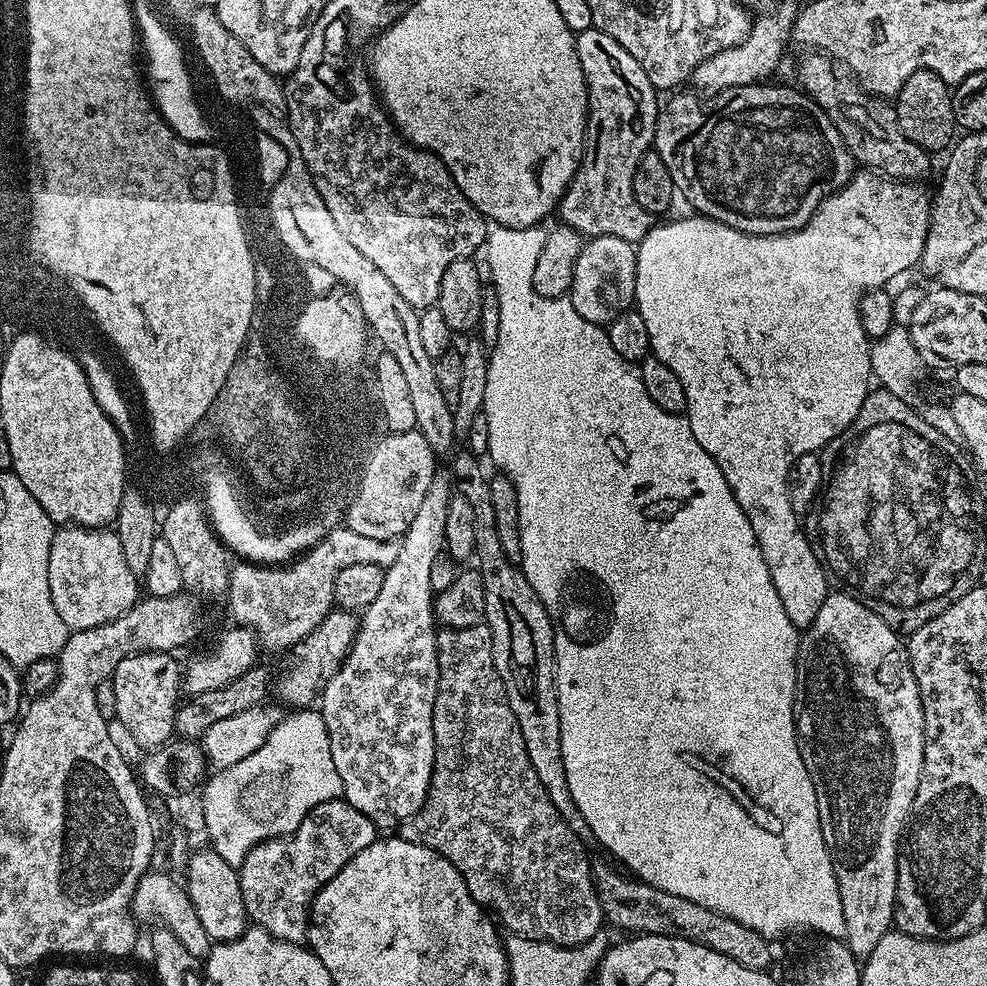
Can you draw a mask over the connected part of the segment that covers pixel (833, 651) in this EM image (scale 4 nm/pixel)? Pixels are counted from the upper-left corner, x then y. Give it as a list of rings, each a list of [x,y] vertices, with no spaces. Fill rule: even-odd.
[[[829,591],[822,602],[814,622],[803,629],[800,645],[796,647],[796,737],[802,762],[814,782],[814,794],[818,798],[818,818],[822,826],[822,838],[834,866],[834,878],[838,882],[838,894],[842,898],[842,918],[846,918],[844,940],[853,957],[866,958],[878,946],[886,933],[893,931],[896,915],[896,859],[900,853],[902,837],[906,831],[908,816],[912,813],[918,782],[924,765],[924,711],[920,701],[920,687],[914,678],[914,670],[908,661],[908,650],[901,633],[895,632],[878,614],[874,614],[862,602],[845,592]]]

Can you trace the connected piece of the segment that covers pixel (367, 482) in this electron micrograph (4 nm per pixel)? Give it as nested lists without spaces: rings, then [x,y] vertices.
[[[415,430],[384,434],[379,440],[380,437],[368,448],[368,459],[363,461],[361,482],[349,503],[346,526],[354,530],[354,534],[362,534],[362,538],[383,542],[403,536],[410,522],[414,522],[418,505],[438,471],[438,456],[430,450],[426,438]]]

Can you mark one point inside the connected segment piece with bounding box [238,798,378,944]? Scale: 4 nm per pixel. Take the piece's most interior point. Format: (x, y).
(279, 877)

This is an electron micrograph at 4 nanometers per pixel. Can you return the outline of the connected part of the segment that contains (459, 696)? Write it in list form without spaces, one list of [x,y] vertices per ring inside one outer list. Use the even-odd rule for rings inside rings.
[[[437,631],[436,653],[438,654],[440,677],[434,698],[434,718],[432,719],[434,746],[436,747],[432,781],[428,787],[428,797],[424,800],[423,808],[415,816],[399,825],[398,834],[406,842],[421,844],[445,856],[458,870],[458,874],[462,874],[470,894],[480,903],[480,907],[491,913],[501,925],[504,923],[511,935],[525,936],[531,940],[549,940],[550,943],[558,946],[578,946],[582,942],[594,938],[594,934],[602,931],[602,925],[605,923],[604,911],[599,902],[599,894],[596,892],[596,882],[592,878],[593,861],[588,860],[589,849],[585,848],[584,843],[574,834],[574,830],[570,830],[570,826],[566,826],[562,814],[558,814],[558,810],[554,810],[554,802],[550,802],[550,794],[546,794],[542,782],[538,782],[538,774],[534,774],[534,766],[526,754],[526,742],[522,742],[522,730],[518,730],[514,710],[510,710],[508,705],[506,690],[502,686],[502,678],[494,678],[490,670],[474,670],[476,664],[468,662],[468,658],[470,658],[468,646],[464,652],[464,638],[468,638],[468,634],[450,636],[450,634],[442,634]]]

